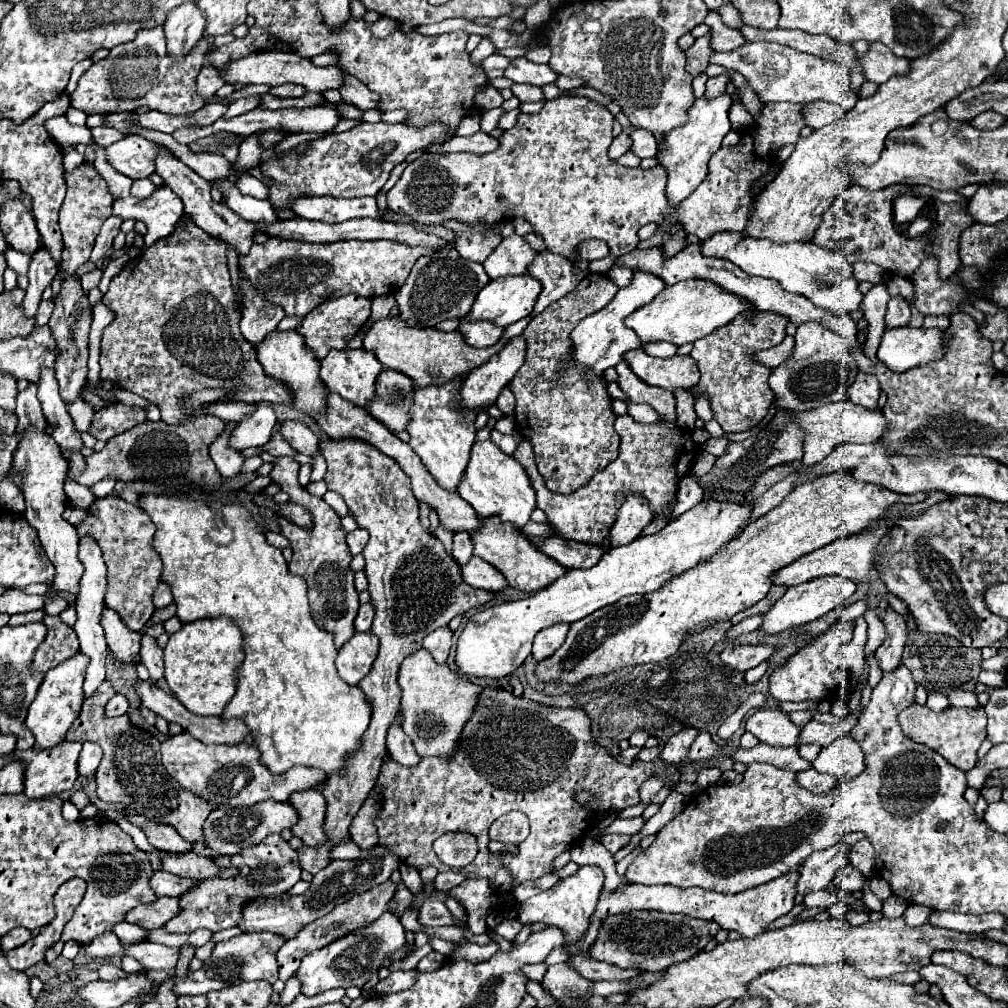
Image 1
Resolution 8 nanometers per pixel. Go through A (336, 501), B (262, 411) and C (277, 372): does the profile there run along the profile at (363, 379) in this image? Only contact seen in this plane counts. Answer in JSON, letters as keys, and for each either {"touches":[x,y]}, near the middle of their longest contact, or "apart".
{"A":"apart","B":"apart","C":{"touches":[323,379]}}

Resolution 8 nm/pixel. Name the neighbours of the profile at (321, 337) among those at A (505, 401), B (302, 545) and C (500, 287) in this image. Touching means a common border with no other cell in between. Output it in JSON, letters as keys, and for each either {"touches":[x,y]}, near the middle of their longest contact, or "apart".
{"A":"apart","B":"apart","C":"apart"}

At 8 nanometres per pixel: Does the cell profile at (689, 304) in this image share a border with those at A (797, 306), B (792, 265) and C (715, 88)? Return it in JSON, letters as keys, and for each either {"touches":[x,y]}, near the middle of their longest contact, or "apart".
{"A":{"touches":[714,283]},"B":"apart","C":"apart"}

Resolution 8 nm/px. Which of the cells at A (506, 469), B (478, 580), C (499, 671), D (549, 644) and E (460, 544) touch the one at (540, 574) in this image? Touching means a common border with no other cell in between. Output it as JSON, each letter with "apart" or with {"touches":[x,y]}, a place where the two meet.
{"A":{"touches":[503,522]},"B":{"touches":[493,566]},"C":{"touches":[553,581]},"D":"apart","E":{"touches":[472,543]}}

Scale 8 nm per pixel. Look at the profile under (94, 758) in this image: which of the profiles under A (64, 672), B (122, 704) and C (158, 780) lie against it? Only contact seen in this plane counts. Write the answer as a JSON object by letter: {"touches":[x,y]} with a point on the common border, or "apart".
{"A":"apart","B":"apart","C":{"touches":[100,749]}}

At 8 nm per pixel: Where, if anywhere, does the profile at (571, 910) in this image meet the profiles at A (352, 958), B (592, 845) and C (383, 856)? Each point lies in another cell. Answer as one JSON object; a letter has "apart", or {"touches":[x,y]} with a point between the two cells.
{"A":"apart","B":{"touches":[600,869]},"C":"apart"}

